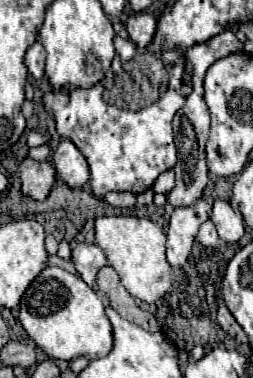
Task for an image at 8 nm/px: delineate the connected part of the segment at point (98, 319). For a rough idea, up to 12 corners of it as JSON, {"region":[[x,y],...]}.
{"region":[[45,267],[19,321],[49,357],[113,349],[103,295]]}

